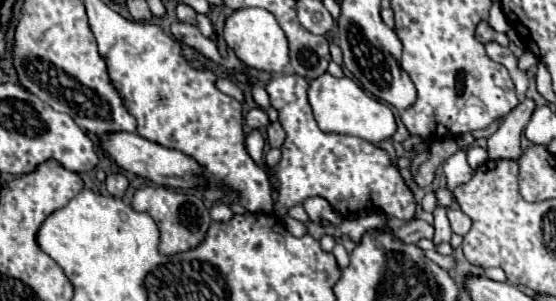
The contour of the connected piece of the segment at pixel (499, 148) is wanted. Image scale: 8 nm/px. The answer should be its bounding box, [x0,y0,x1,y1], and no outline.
[487,98,535,160]

